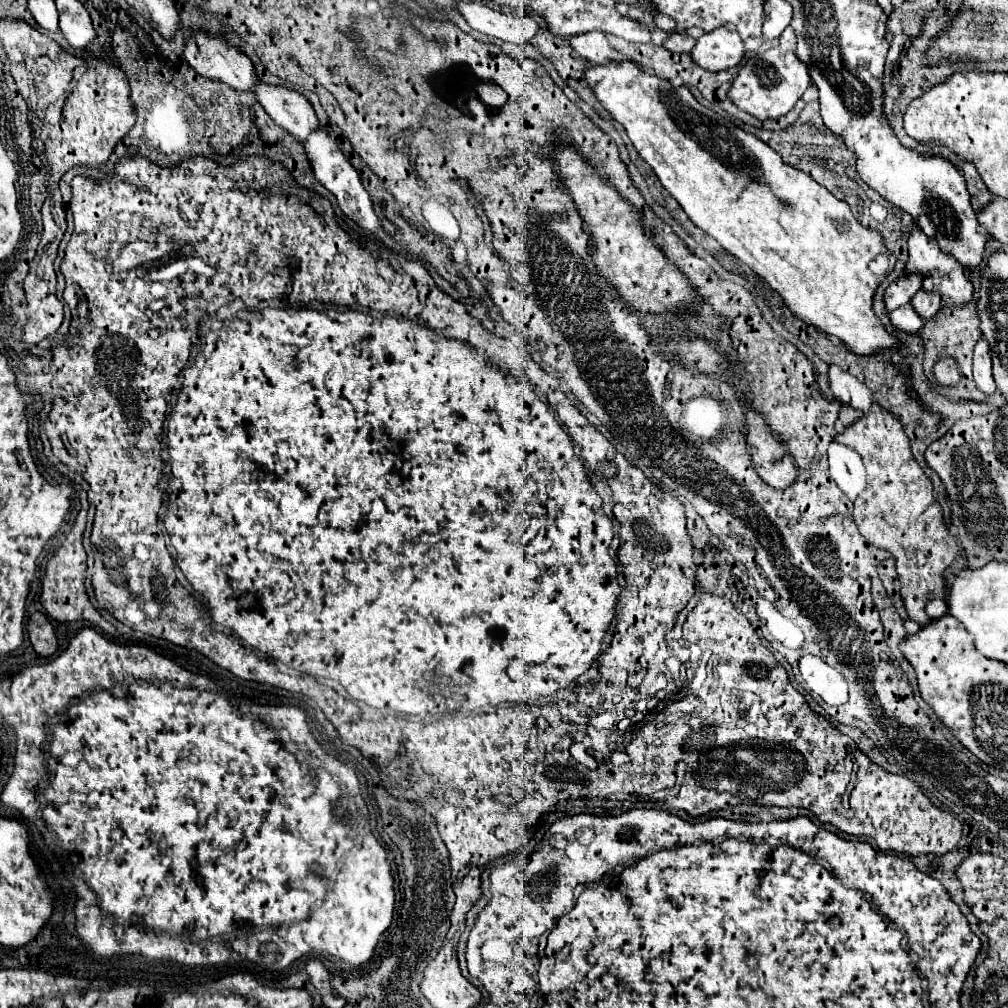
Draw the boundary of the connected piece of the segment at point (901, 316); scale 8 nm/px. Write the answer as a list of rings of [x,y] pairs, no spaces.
[[[904,305],[896,311],[890,311],[888,317],[890,317],[894,329],[904,331],[904,333],[916,333],[924,325],[920,315],[916,315],[916,311],[912,311],[912,305]]]

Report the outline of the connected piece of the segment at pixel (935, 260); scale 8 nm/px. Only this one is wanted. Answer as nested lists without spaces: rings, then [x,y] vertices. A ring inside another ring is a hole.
[[[914,229],[908,239],[908,261],[906,261],[906,275],[922,275],[922,291],[926,293],[938,293],[942,297],[942,309],[950,309],[956,305],[966,305],[974,297],[972,281],[960,263],[952,259],[950,255],[942,253],[940,247],[936,247],[934,239],[928,239],[920,229]]]

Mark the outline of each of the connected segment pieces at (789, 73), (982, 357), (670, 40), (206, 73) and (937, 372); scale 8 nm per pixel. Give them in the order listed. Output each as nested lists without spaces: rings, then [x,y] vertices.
[[[772,47],[748,57],[748,61],[738,69],[738,75],[732,81],[728,99],[736,103],[736,107],[740,107],[742,111],[754,115],[756,119],[778,119],[796,105],[808,85],[808,67],[796,57],[796,53]]]
[[[980,339],[974,347],[974,383],[986,395],[992,395],[996,391],[996,385],[992,379],[990,347],[988,347],[986,339]]]
[[[670,33],[662,47],[668,51],[676,51],[676,53],[688,53],[694,47],[694,43],[696,39],[688,37],[686,33]]]
[[[194,33],[186,43],[184,57],[200,77],[210,79],[210,81],[218,81],[218,83],[226,83],[234,91],[254,93],[256,85],[260,83],[252,61],[244,53],[240,53],[238,49],[228,47],[222,37],[214,37],[214,35],[208,35],[208,33]]]
[[[940,357],[934,365],[934,379],[940,387],[956,387],[962,379],[958,361],[952,357]]]

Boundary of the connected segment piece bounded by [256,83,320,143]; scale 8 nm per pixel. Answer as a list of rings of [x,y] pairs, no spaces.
[[[260,83],[260,95],[256,95],[256,99],[274,123],[288,131],[296,141],[304,143],[314,131],[320,129],[312,105],[294,89]]]

